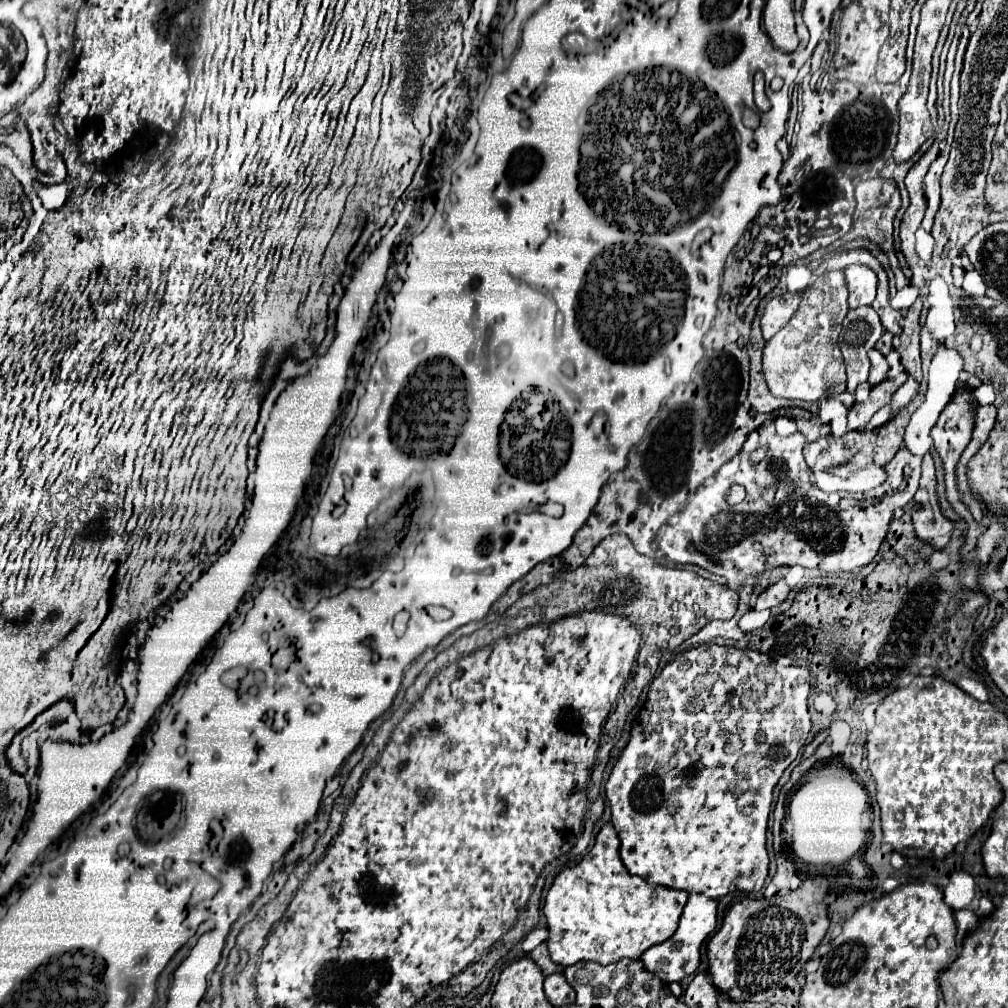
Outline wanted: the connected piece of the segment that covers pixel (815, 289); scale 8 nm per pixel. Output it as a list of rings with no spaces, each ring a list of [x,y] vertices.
[[[828,271],[802,293],[796,315],[764,347],[764,377],[776,397],[822,401],[846,391],[846,367],[838,347],[842,321],[848,313],[848,287],[842,271]]]

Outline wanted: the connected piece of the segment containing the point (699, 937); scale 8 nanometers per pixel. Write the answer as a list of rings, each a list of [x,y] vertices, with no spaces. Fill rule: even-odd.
[[[690,895],[688,897],[688,903],[682,911],[682,917],[680,917],[680,925],[676,929],[676,933],[656,945],[656,947],[650,947],[640,959],[644,961],[644,965],[648,967],[648,971],[652,971],[656,977],[660,977],[664,983],[672,983],[672,981],[682,981],[684,977],[692,975],[698,965],[700,965],[700,947],[704,943],[704,939],[716,929],[716,901],[704,897],[704,895]]]

